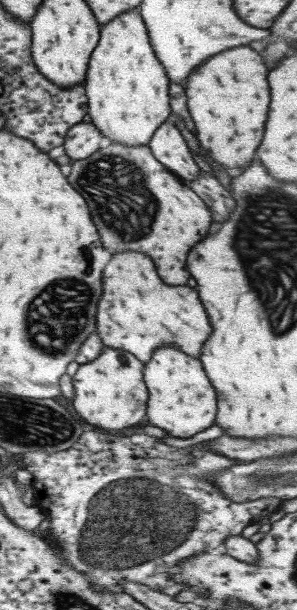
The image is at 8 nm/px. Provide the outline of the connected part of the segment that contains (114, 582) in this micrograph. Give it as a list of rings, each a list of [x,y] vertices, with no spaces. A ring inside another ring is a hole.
[[[89,427],[77,438],[69,449],[64,449],[55,453],[47,453],[45,450],[31,450],[21,454],[16,461],[32,475],[32,497],[37,501],[37,507],[42,511],[44,518],[49,520],[49,528],[41,537],[55,551],[79,573],[85,576],[90,586],[98,592],[122,592],[120,587],[121,580],[133,580],[135,583],[142,583],[149,586],[152,590],[160,592],[161,588],[171,584],[170,575],[175,573],[177,565],[182,559],[191,557],[193,554],[209,549],[218,549],[222,541],[228,535],[240,535],[241,531],[250,524],[259,522],[263,516],[268,515],[281,501],[275,499],[260,497],[253,501],[234,502],[230,500],[209,478],[208,475],[214,475],[218,471],[231,465],[239,465],[242,461],[238,459],[229,459],[224,455],[219,455],[209,448],[203,446],[187,446],[177,448],[166,445],[163,440],[157,437],[146,435],[143,432],[133,433],[129,436],[114,435],[111,432],[100,430],[99,428]]]

